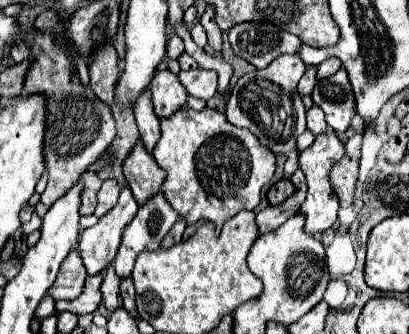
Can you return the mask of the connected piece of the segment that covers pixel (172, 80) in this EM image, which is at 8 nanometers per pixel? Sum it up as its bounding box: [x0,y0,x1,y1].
[149,70,187,118]

